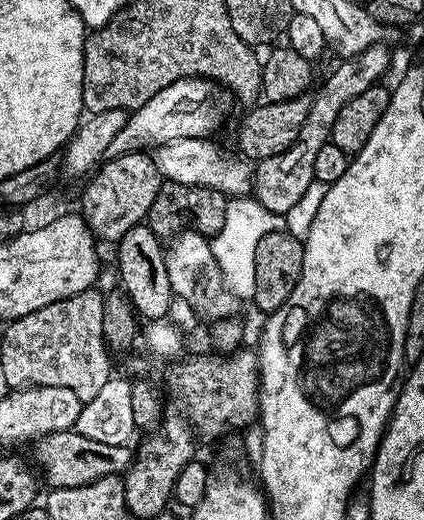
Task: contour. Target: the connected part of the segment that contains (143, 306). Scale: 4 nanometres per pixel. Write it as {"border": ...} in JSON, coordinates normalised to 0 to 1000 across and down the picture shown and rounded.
{"border":[[[351,433],[302,440],[274,469],[278,481],[278,529],[288,535],[285,558],[307,573],[316,596],[337,615],[382,617],[399,608],[399,590],[413,571],[396,540],[396,510],[384,462]]]}

